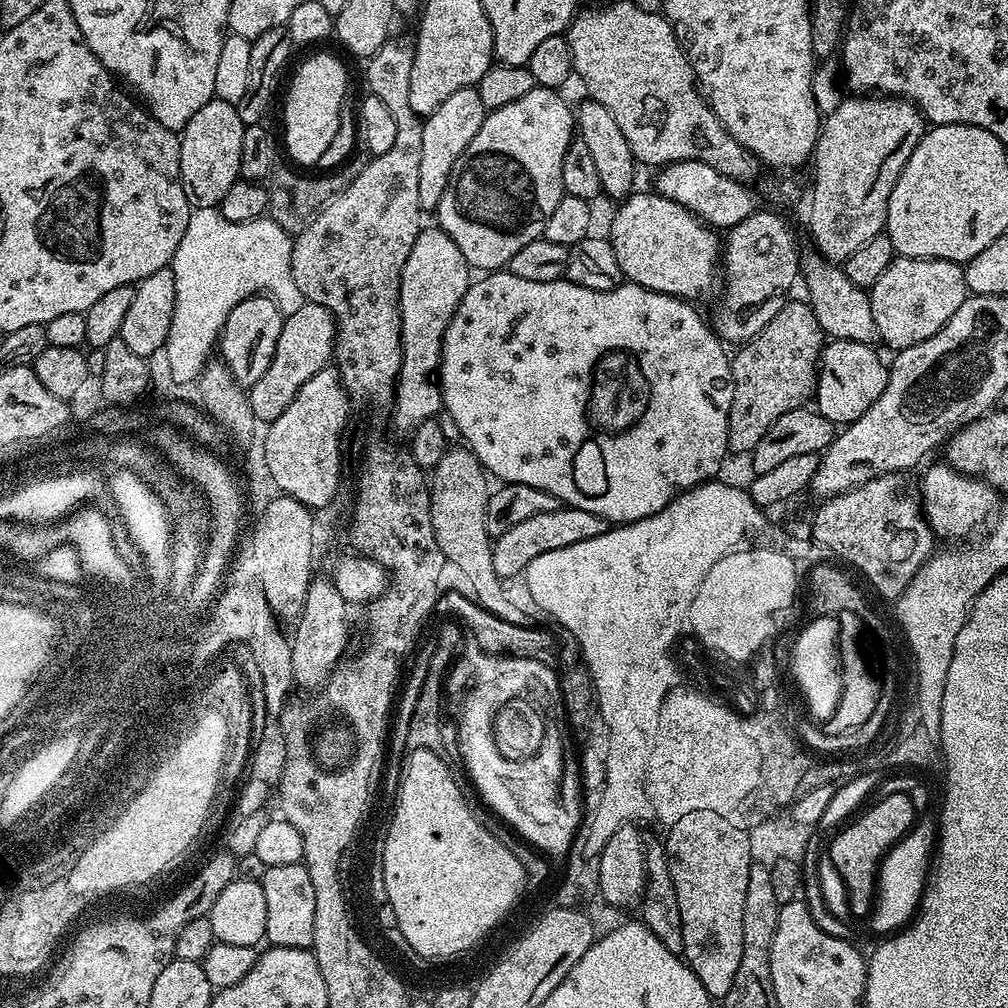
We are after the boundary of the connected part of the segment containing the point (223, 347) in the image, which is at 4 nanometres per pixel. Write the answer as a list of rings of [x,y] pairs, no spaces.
[[[263,294],[246,298],[230,310],[218,341],[218,356],[245,390],[251,389],[252,384],[266,374],[266,366],[270,366],[270,358],[274,358],[274,346],[278,346],[278,334],[282,334],[283,325],[284,316],[278,306]]]

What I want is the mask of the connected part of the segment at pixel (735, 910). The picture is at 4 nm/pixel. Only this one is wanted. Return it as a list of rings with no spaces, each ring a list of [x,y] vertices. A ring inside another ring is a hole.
[[[692,813],[666,832],[665,854],[672,854],[671,878],[682,918],[682,959],[713,1001],[723,1001],[742,963],[742,910],[754,863],[745,837],[721,819]]]

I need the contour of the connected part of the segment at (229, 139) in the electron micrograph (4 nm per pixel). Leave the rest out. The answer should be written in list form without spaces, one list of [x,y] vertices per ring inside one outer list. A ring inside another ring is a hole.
[[[217,98],[206,102],[184,127],[188,132],[180,138],[180,181],[186,194],[198,192],[199,208],[216,208],[223,205],[226,192],[241,179],[236,156],[242,158],[242,140],[245,124],[238,116],[235,103]]]

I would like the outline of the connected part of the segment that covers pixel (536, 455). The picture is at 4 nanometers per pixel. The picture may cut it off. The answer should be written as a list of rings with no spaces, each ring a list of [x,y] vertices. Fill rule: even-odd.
[[[497,270],[479,278],[481,280],[473,279],[469,283],[462,302],[458,302],[458,310],[454,310],[454,318],[450,318],[450,326],[446,326],[438,369],[438,387],[443,411],[454,418],[459,439],[478,458],[485,472],[495,479],[497,476],[497,481],[506,484],[538,486],[538,490],[554,494],[561,505],[590,510],[590,514],[598,514],[616,526],[650,518],[661,512],[675,496],[697,488],[700,484],[707,484],[721,475],[719,472],[724,464],[724,455],[730,452],[728,427],[730,402],[734,398],[732,361],[725,341],[716,335],[707,319],[700,317],[695,303],[678,296],[646,290],[631,282],[603,292],[578,286],[567,278],[554,282],[530,282],[507,270]]]

